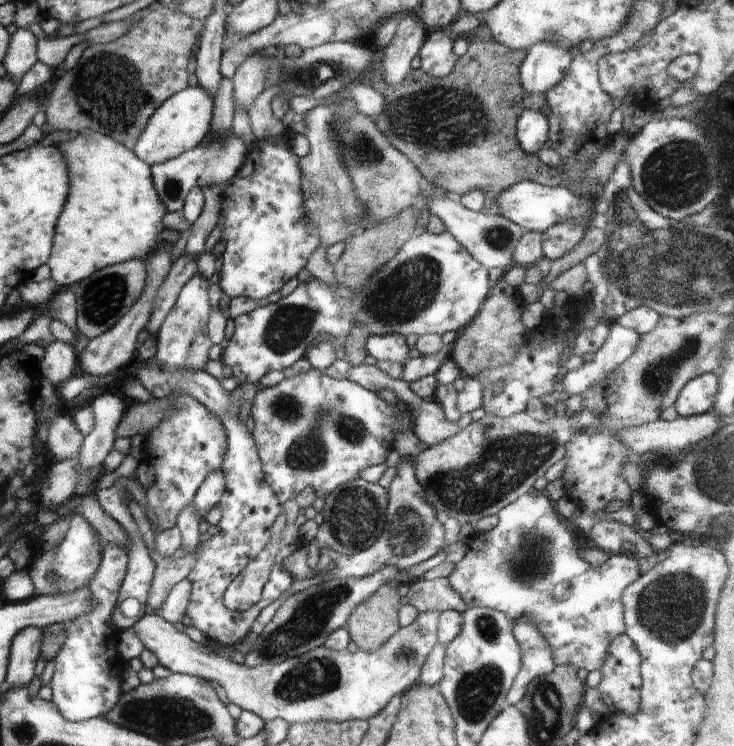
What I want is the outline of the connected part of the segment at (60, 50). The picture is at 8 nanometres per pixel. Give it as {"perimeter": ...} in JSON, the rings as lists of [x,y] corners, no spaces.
{"perimeter":[[[87,32],[72,34],[67,37],[54,37],[53,40],[42,38],[37,40],[38,61],[56,69],[66,59],[69,51],[77,44],[83,42]]]}

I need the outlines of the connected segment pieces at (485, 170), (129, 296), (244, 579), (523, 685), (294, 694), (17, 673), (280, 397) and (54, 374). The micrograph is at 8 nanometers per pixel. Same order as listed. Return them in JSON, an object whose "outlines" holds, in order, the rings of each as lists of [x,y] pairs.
{"outlines":[[[[481,24],[474,30],[474,38],[470,40],[470,46],[468,46],[468,52],[464,56],[457,58],[455,63],[455,68],[452,70],[452,74],[440,80],[430,80],[426,74],[419,68],[417,70],[412,69],[406,80],[400,84],[400,88],[394,92],[394,90],[388,90],[388,86],[383,82],[381,76],[378,74],[367,74],[364,78],[365,82],[368,82],[374,89],[377,89],[385,97],[386,109],[384,113],[378,118],[374,119],[377,122],[379,130],[388,138],[388,141],[403,155],[406,156],[410,163],[423,175],[424,179],[430,179],[432,184],[437,184],[437,186],[451,194],[455,197],[460,197],[464,194],[470,192],[470,190],[477,189],[481,191],[484,195],[490,194],[493,198],[498,198],[506,190],[514,187],[514,184],[520,183],[521,181],[531,181],[540,185],[545,185],[548,187],[556,187],[557,185],[563,186],[561,184],[561,177],[563,174],[563,164],[558,168],[550,168],[540,160],[536,153],[526,153],[518,143],[517,140],[517,123],[521,113],[524,110],[523,100],[526,92],[521,84],[520,79],[520,66],[526,57],[526,49],[512,49],[503,46],[496,40],[492,39],[486,26]]],[[[130,260],[96,270],[85,280],[72,284],[70,290],[77,305],[78,336],[94,339],[111,330],[141,298],[147,284],[147,270],[147,261]]],[[[280,511],[270,526],[269,540],[265,546],[226,588],[223,595],[226,608],[243,612],[260,601],[264,584],[268,581],[275,559],[279,555],[285,523],[285,513]]],[[[525,617],[516,621],[516,624],[513,626],[512,633],[521,651],[521,668],[505,699],[506,705],[510,707],[514,707],[518,702],[522,701],[529,683],[534,678],[549,674],[556,666],[551,656],[551,649],[547,641],[542,637],[542,634],[539,634],[537,628],[538,627]]],[[[435,611],[419,613],[412,624],[408,624],[404,628],[400,626],[389,640],[374,651],[364,651],[359,648],[356,652],[350,653],[347,649],[329,650],[323,645],[305,654],[287,659],[281,664],[276,665],[267,661],[255,668],[235,664],[226,657],[208,652],[202,644],[194,642],[185,633],[179,632],[172,623],[151,612],[144,614],[131,628],[140,643],[154,653],[154,656],[160,661],[159,664],[172,673],[183,673],[206,681],[214,680],[226,691],[230,703],[239,706],[242,711],[252,712],[262,718],[264,722],[282,719],[289,725],[294,725],[295,723],[314,723],[324,720],[335,722],[368,720],[385,708],[390,700],[417,685],[426,658],[437,644],[439,614]]],[[[38,624],[32,628],[24,628],[13,639],[5,683],[7,690],[26,687],[33,680],[43,635],[40,629]]],[[[314,368],[258,391],[251,415],[254,419],[251,436],[262,462],[265,480],[280,505],[296,499],[307,487],[314,488],[317,497],[325,499],[340,484],[356,479],[360,470],[384,463],[388,451],[392,450],[394,428],[400,424],[399,408],[388,406],[378,393],[347,379],[335,380]]],[[[55,340],[45,348],[46,356],[39,364],[39,370],[44,379],[48,380],[54,388],[60,389],[62,383],[74,376],[76,352],[72,345]]]]}

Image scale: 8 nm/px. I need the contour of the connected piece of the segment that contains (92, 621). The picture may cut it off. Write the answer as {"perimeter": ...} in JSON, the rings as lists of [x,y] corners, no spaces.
{"perimeter":[[[103,542],[102,563],[95,578],[87,585],[91,611],[66,624],[66,640],[51,662],[52,702],[68,721],[86,721],[105,716],[118,702],[126,663],[117,652],[120,632],[111,625],[119,589],[127,572],[127,550],[118,544]]]}

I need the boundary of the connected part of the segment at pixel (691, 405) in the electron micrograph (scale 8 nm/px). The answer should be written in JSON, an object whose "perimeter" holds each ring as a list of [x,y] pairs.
{"perimeter":[[[707,373],[686,382],[674,404],[678,417],[694,417],[709,412],[716,392],[716,373]]]}

